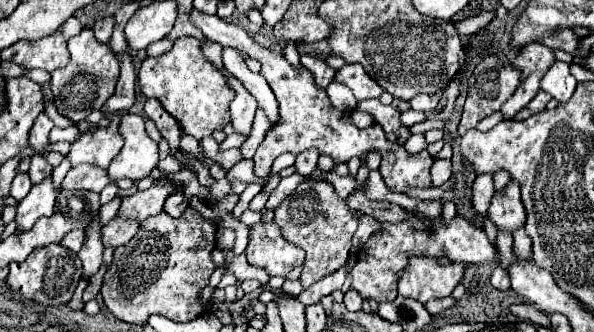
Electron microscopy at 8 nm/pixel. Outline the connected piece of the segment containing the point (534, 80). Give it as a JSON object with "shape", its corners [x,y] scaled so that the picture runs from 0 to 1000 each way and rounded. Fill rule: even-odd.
{"shape":[[[889,130],[886,142],[872,154],[862,196],[879,214],[879,232],[875,232],[875,256],[869,280],[842,328],[848,364],[862,358],[879,322],[892,310],[892,298],[909,274],[909,238],[916,232],[916,220],[926,208],[933,184],[936,178],[933,178],[929,148],[909,130]]]}

